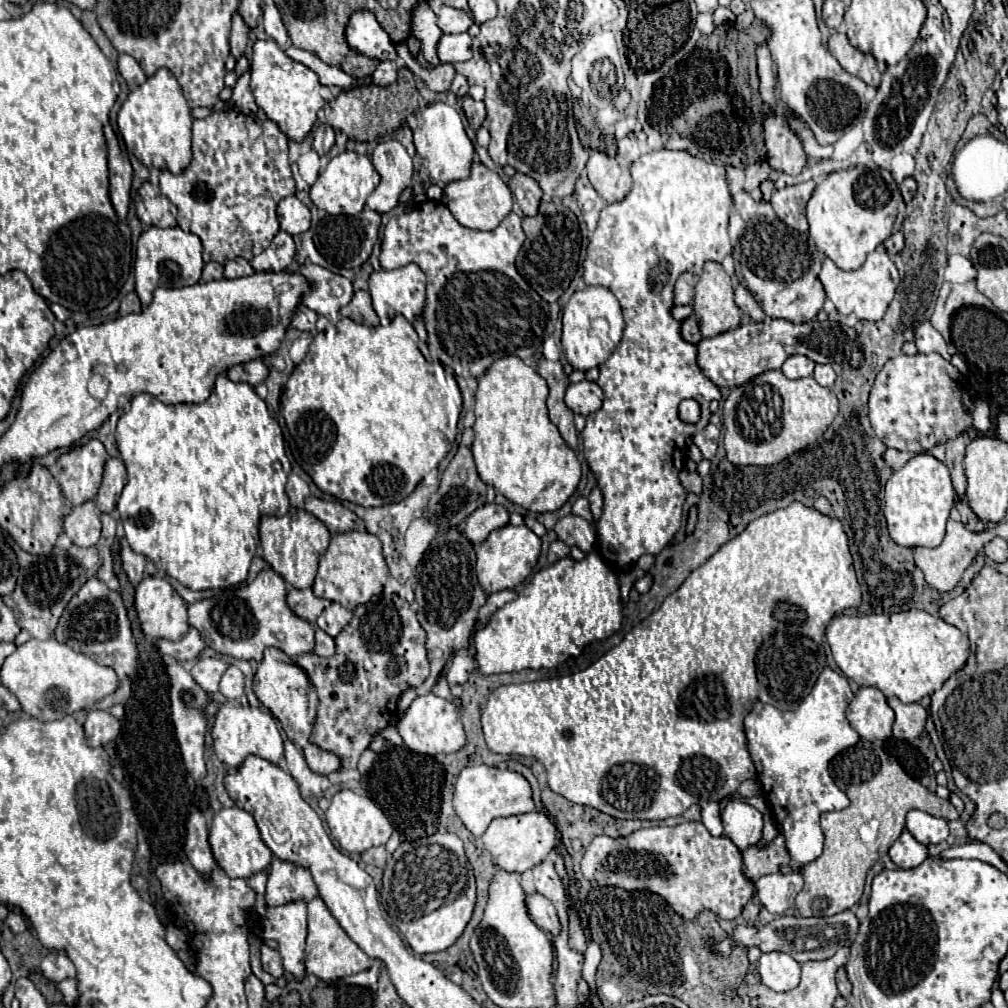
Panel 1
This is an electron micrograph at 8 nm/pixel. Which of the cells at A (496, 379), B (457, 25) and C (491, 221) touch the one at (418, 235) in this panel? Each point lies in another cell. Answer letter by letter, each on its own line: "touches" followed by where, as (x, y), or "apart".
A: touches (502, 357)
B: apart
C: touches (465, 225)

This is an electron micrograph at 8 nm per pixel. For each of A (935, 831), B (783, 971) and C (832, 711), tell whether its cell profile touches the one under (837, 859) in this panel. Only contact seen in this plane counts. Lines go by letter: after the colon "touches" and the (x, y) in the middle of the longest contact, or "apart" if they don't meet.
A: touches (926, 813)
B: apart
C: touches (820, 824)

